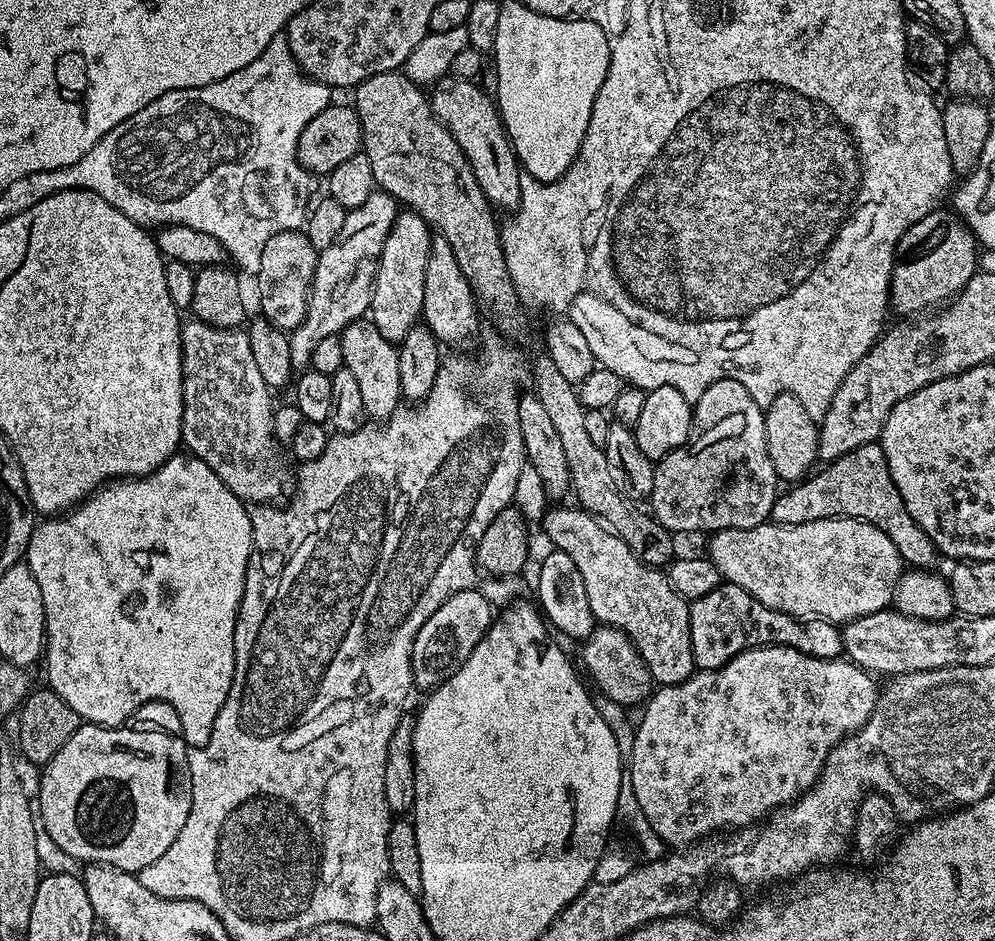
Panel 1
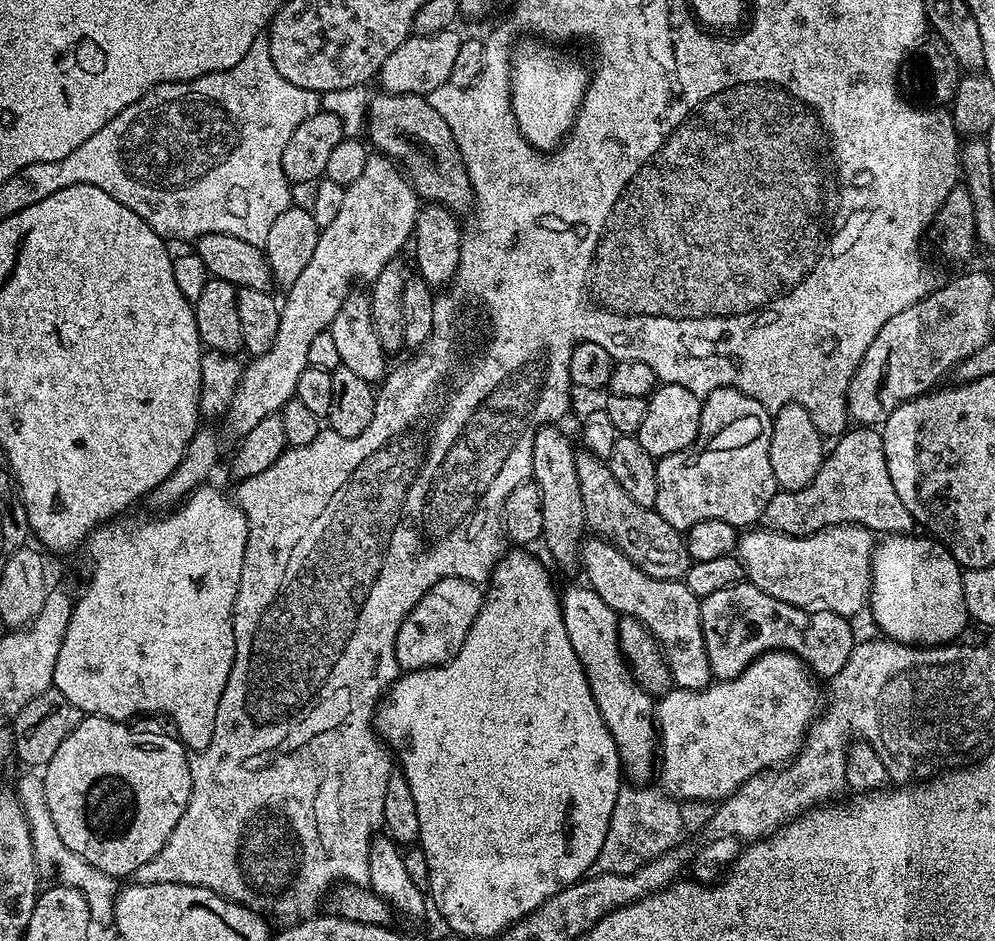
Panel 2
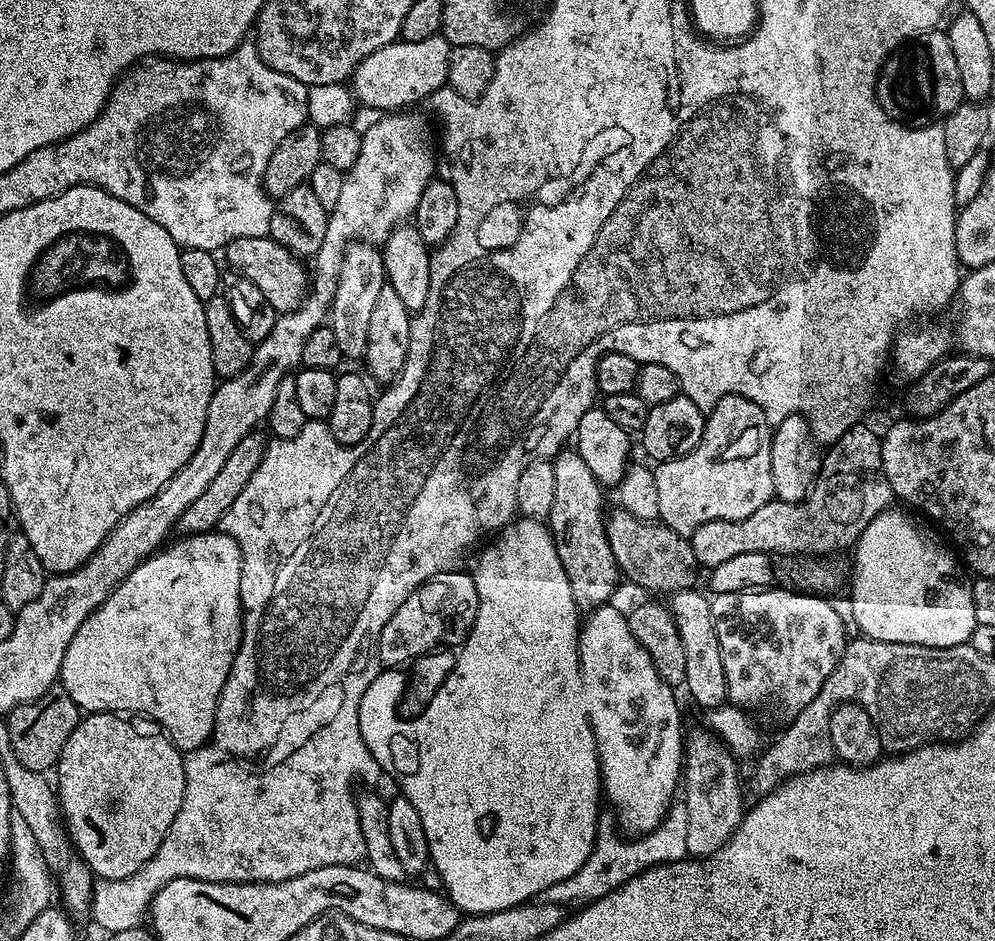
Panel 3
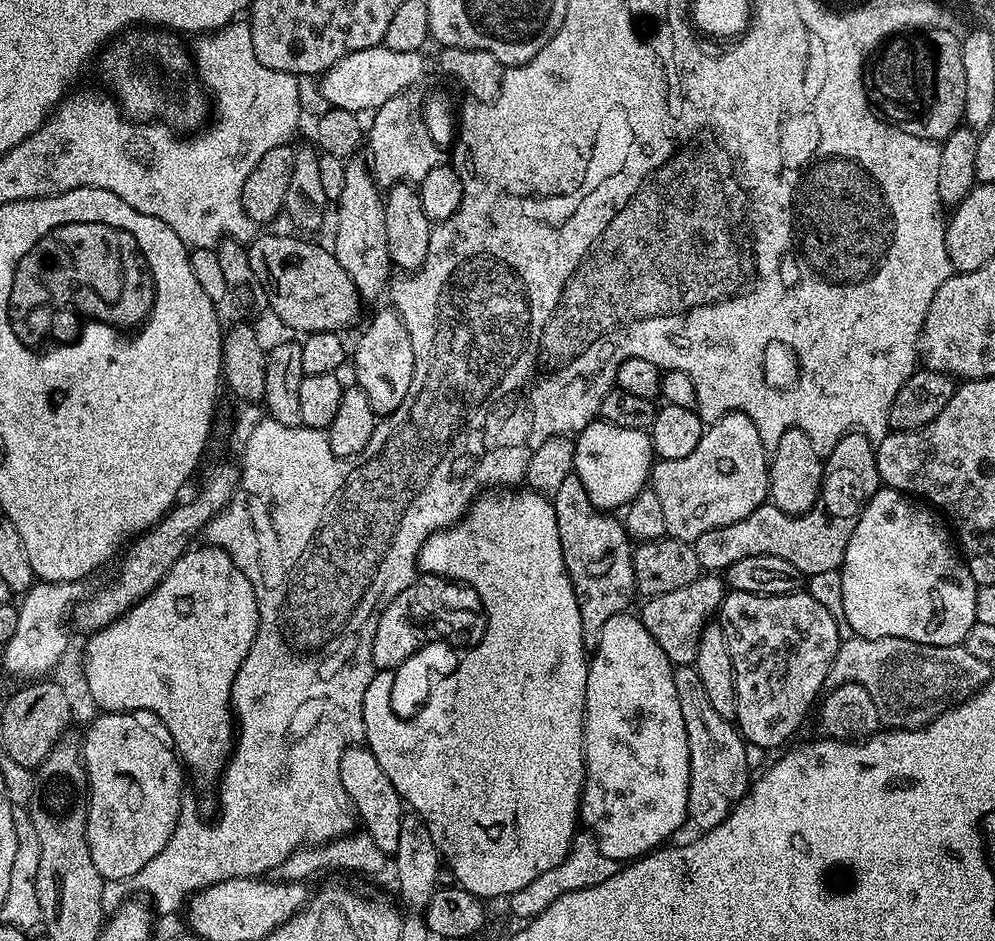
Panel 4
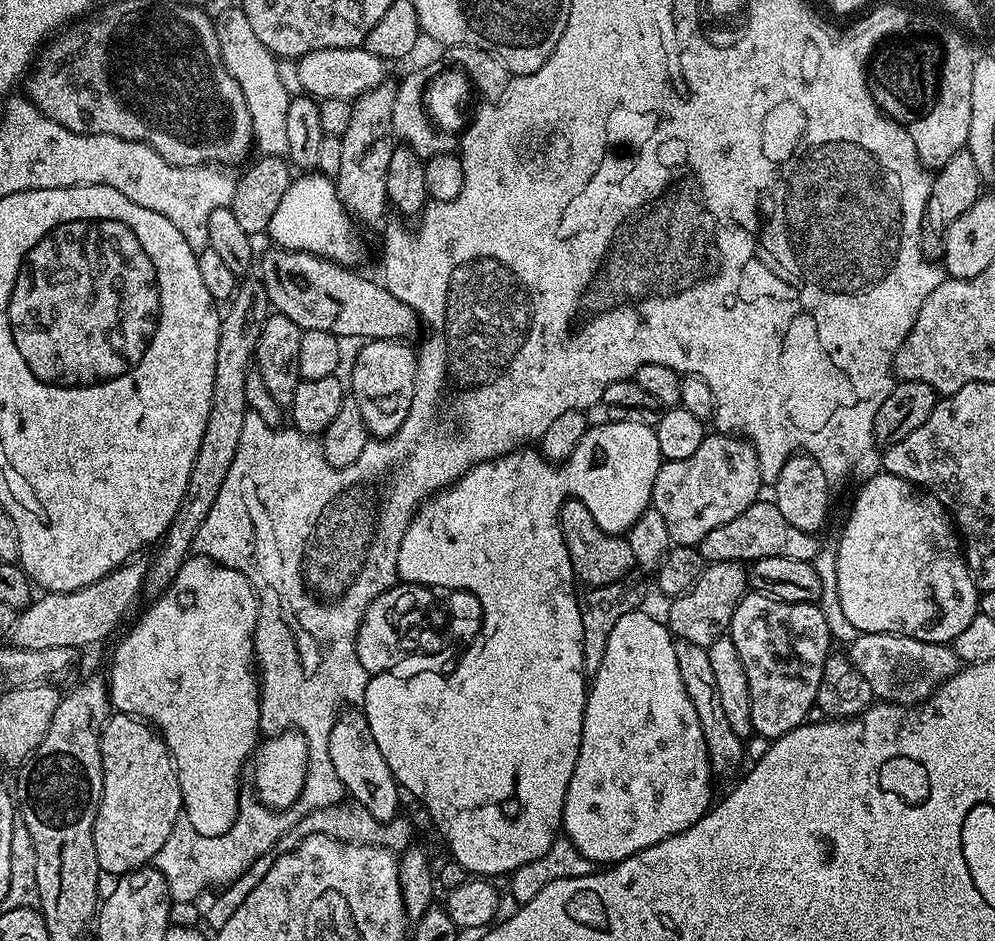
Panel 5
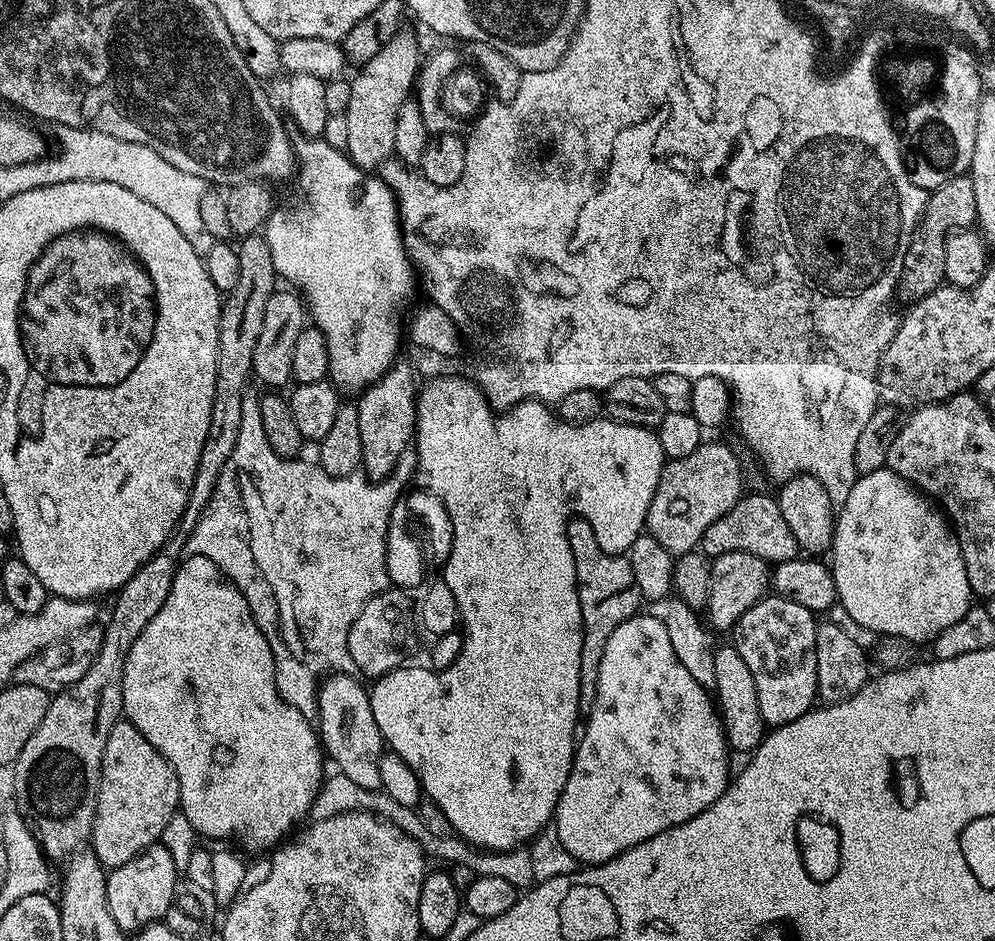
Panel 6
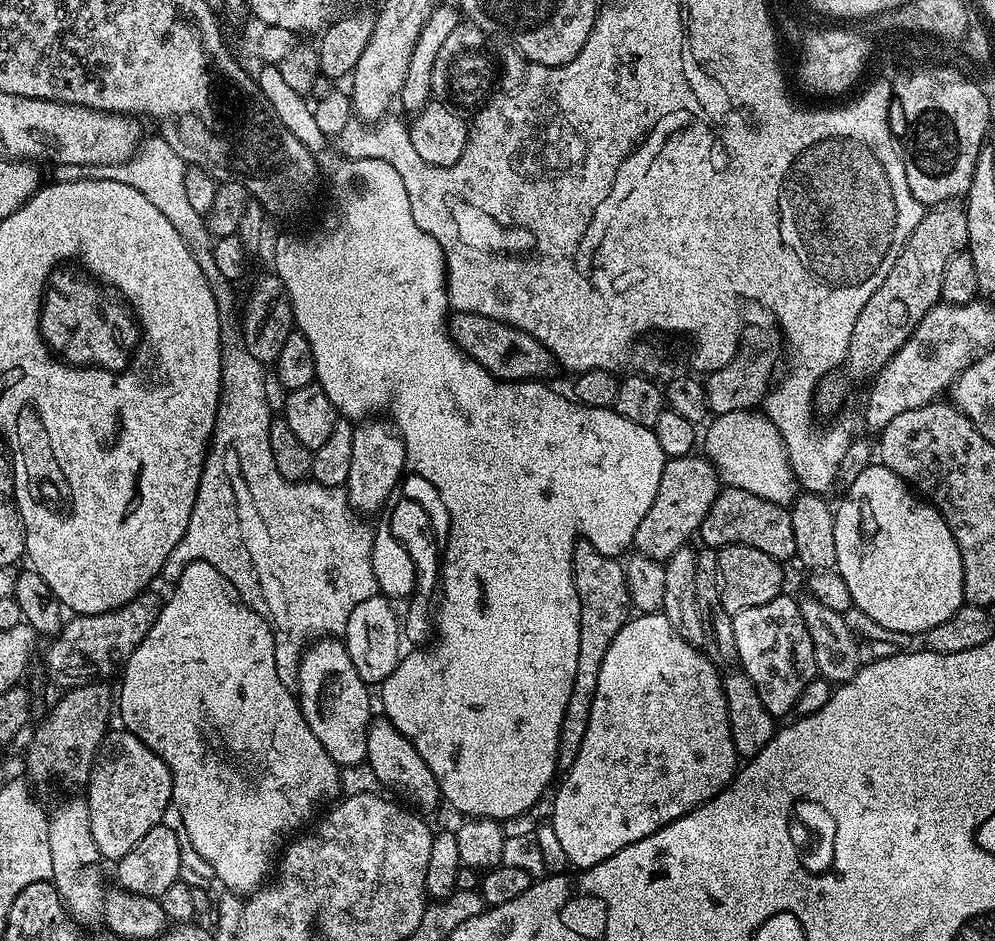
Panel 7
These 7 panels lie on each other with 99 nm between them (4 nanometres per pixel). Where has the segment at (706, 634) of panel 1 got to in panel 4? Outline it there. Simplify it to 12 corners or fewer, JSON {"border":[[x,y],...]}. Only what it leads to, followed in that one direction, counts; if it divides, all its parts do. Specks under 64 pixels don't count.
{"border":[[729,591],[734,723],[787,745],[828,684],[841,625],[807,591]]}

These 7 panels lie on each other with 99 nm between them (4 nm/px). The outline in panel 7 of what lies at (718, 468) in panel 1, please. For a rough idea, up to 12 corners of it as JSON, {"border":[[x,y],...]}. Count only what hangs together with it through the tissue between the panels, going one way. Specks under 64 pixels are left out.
{"border":[[703,455],[665,459],[635,551],[661,562],[699,533],[721,487]]}

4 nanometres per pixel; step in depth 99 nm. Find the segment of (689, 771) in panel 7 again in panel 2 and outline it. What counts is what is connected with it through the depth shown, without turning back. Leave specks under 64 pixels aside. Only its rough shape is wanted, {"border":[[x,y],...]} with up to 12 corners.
{"border":[[590,587],[563,589],[570,646],[632,782],[658,760],[654,700]]}

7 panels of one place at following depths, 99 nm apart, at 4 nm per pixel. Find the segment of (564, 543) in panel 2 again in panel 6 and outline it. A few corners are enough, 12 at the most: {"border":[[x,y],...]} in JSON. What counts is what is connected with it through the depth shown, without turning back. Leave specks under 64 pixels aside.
{"border":[[569,520],[582,610],[580,710],[598,690],[610,634],[641,611],[627,555]]}

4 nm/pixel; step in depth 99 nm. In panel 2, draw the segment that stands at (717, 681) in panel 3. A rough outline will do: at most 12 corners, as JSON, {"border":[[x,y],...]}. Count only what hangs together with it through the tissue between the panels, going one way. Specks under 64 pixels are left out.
{"border":[[581,543],[587,587],[656,641],[675,687],[713,683],[701,597],[613,544]]}

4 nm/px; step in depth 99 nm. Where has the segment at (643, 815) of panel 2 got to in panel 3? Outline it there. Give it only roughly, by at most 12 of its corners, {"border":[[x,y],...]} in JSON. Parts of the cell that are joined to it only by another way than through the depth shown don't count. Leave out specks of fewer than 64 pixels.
{"border":[[673,801],[654,831],[620,833],[601,811],[596,845],[547,904],[592,903],[647,869],[688,856],[688,814]]}

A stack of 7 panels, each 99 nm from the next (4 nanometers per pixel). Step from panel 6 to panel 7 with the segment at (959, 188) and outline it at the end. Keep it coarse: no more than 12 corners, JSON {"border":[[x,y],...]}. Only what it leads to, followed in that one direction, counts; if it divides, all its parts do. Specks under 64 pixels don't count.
{"border":[[960,202],[933,204],[862,306],[846,361],[875,378],[941,303],[968,246]]}

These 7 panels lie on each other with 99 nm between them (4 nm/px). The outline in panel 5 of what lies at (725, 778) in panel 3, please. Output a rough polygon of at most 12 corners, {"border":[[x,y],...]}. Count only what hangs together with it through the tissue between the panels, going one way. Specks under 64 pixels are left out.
{"border":[[677,639],[678,674],[694,702],[712,771],[728,776],[745,741],[722,710],[708,649]]}

